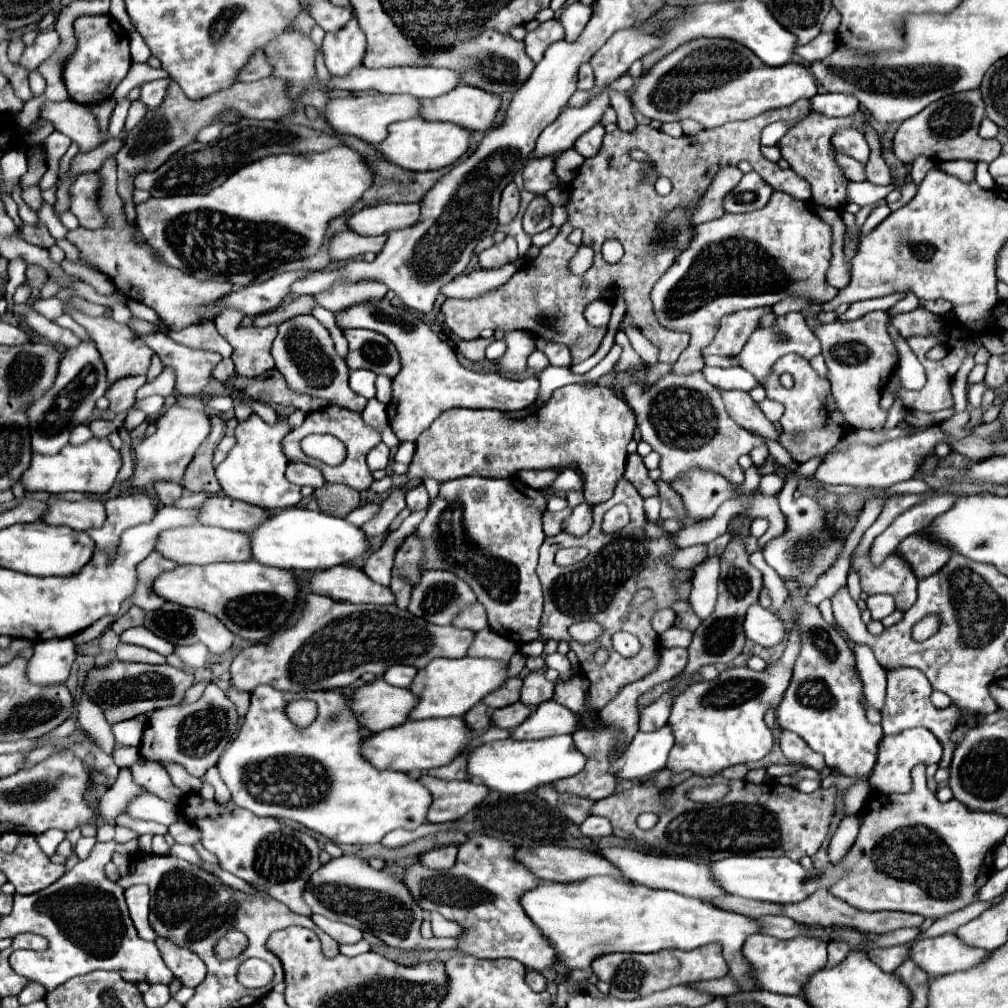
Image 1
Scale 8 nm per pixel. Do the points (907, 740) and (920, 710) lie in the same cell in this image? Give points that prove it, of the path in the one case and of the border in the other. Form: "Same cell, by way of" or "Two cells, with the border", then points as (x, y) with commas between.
Two cells, with the border (883, 734), (893, 735), (916, 727), (923, 727), (929, 730), (929, 732), (935, 735), (935, 738), (937, 738), (942, 746), (942, 756), (938, 763)

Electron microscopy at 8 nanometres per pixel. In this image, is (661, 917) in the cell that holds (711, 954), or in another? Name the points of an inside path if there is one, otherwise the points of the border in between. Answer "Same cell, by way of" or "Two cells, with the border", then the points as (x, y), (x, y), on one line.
Two cells, with the border (619, 952), (655, 953), (668, 949), (691, 951), (707, 944), (719, 943), (723, 949), (723, 956), (726, 958), (729, 973)

